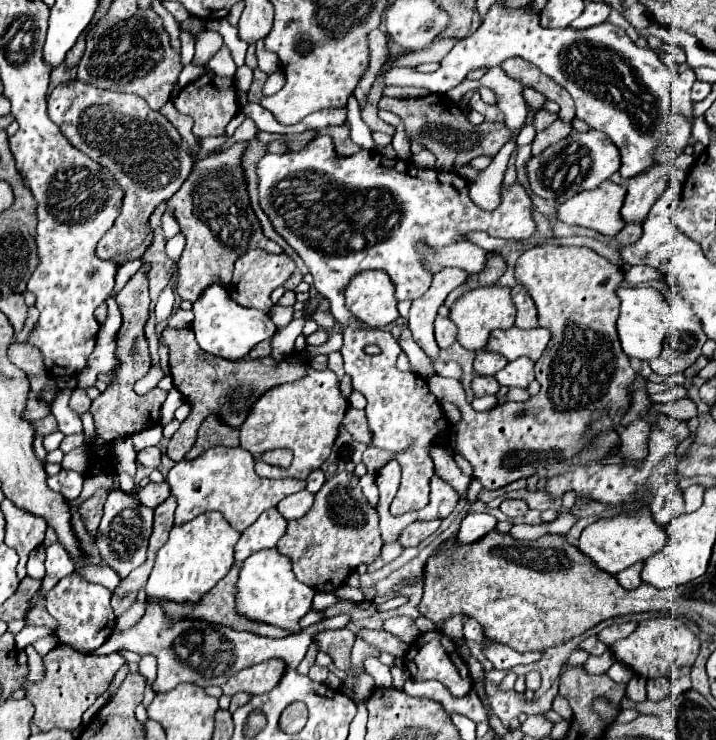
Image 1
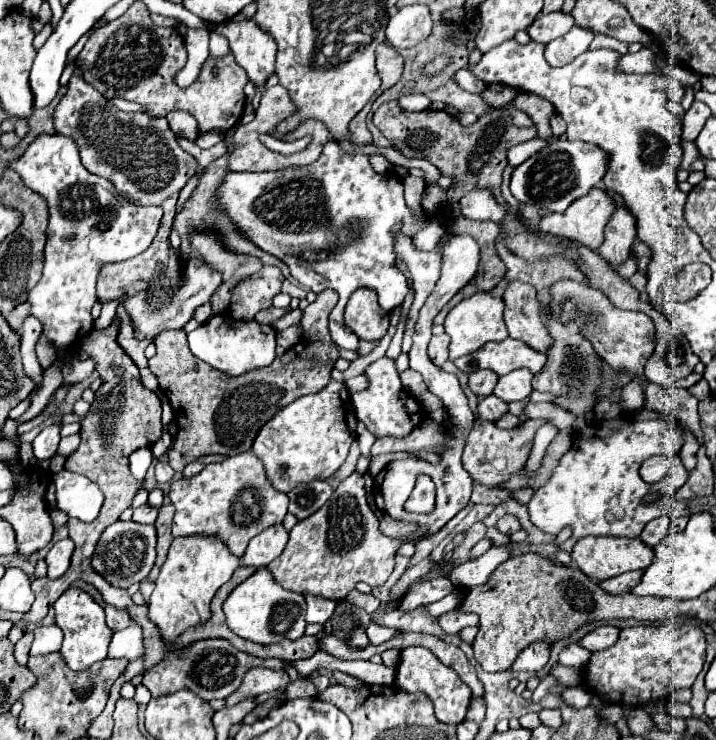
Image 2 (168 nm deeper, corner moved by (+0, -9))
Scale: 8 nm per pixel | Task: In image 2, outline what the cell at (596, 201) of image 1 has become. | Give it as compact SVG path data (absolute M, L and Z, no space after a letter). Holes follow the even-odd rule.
M592 189L586 197L576 199L564 213L542 217L538 227L572 241L580 241L590 249L598 249L602 245L604 227L614 211L616 201L606 193L606 189Z

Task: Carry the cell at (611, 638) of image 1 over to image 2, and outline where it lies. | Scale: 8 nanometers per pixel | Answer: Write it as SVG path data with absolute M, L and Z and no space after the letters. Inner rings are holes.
M602 625L602 627L596 627L592 633L588 633L580 645L586 647L588 651L602 651L602 649L608 649L612 647L620 637L620 629L618 627L612 627L612 625Z

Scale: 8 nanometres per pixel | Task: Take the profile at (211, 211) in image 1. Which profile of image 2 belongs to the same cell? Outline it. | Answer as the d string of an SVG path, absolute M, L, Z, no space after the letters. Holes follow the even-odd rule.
M190 229L188 241L190 241L192 251L200 255L202 263L222 273L222 285L218 287L218 291L214 291L210 305L214 313L226 313L234 285L240 279L260 271L262 261L252 255L240 255L236 251L230 251L224 245L218 229Z

